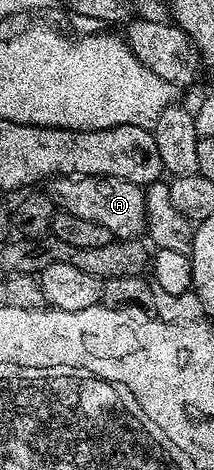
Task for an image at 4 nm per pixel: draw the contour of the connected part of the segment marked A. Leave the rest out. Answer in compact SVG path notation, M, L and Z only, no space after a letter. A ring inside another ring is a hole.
M74 175L52 178L48 185L49 197L60 212L79 215L79 219L91 219L95 223L103 223L103 227L107 227L107 231L111 231L116 240L132 241L146 232L145 189L134 181L125 181L122 177Z

